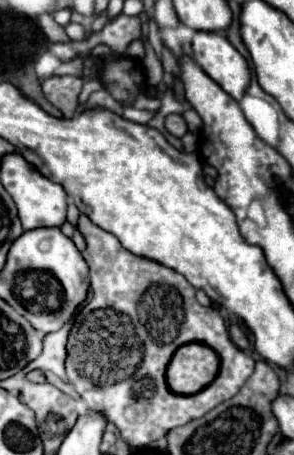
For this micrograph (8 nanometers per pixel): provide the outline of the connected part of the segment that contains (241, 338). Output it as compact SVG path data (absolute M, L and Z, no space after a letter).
M233 324L229 327L229 333L232 341L240 348L247 350L250 347L250 341L245 333L245 330L239 324Z

